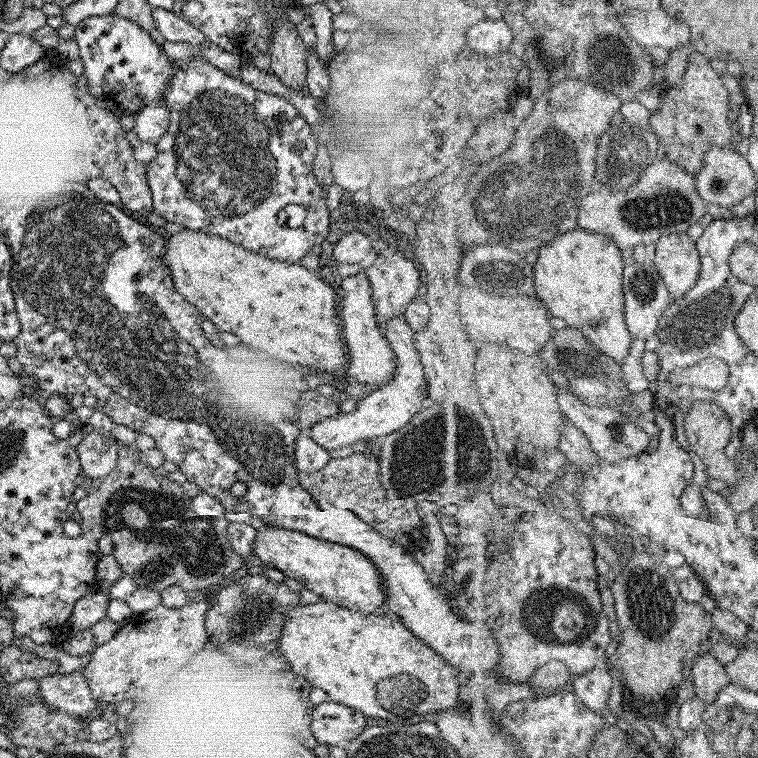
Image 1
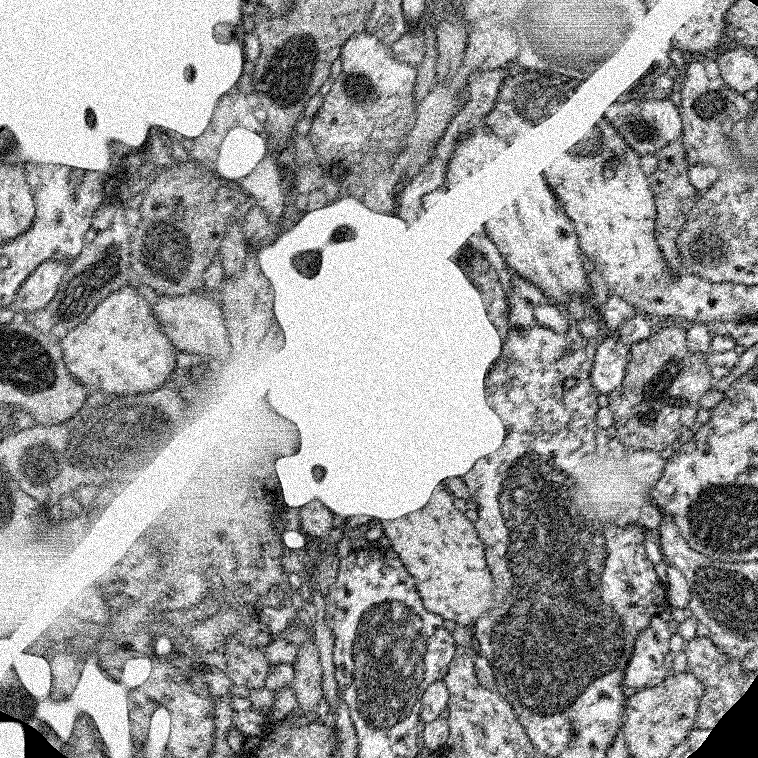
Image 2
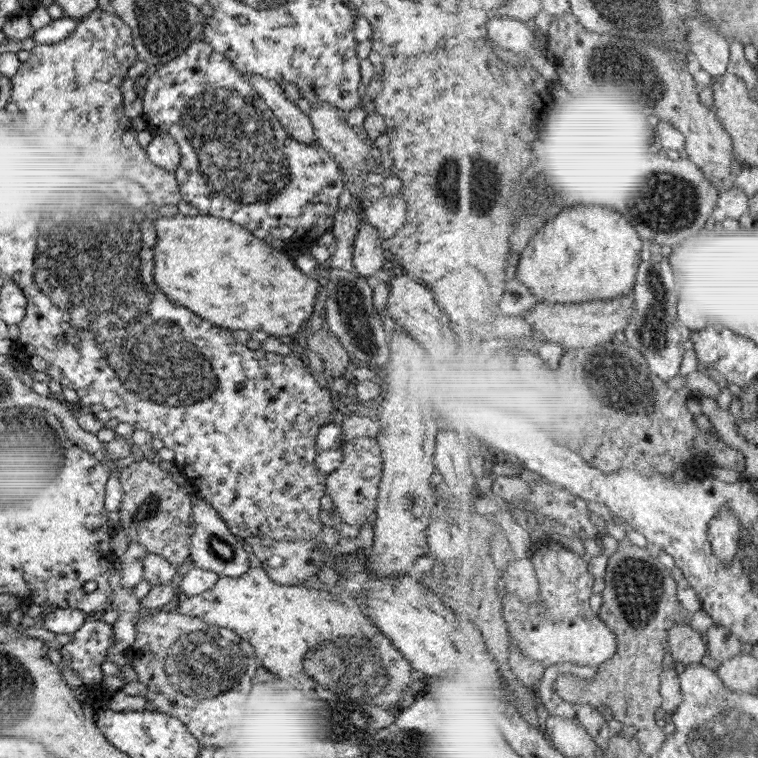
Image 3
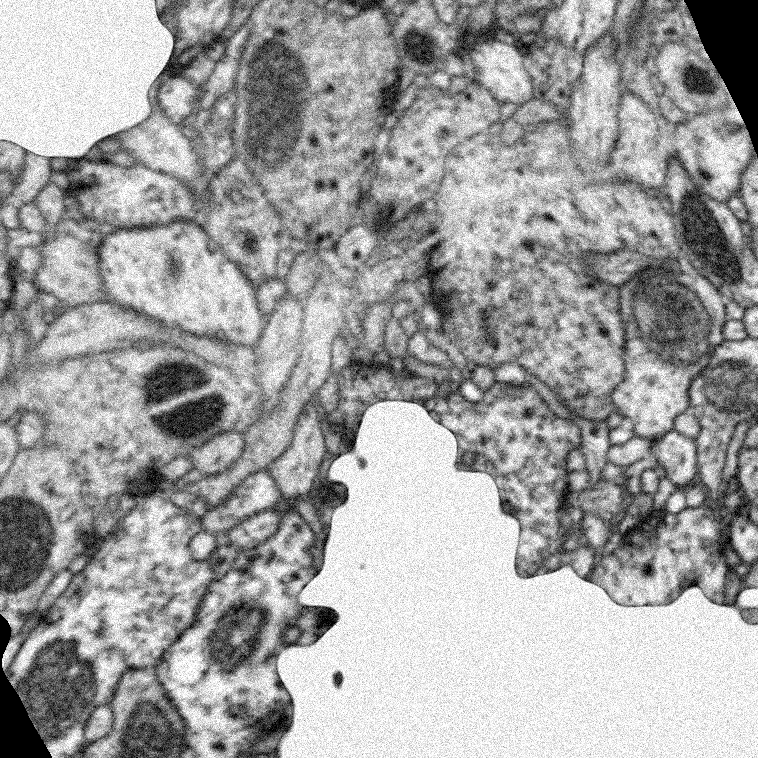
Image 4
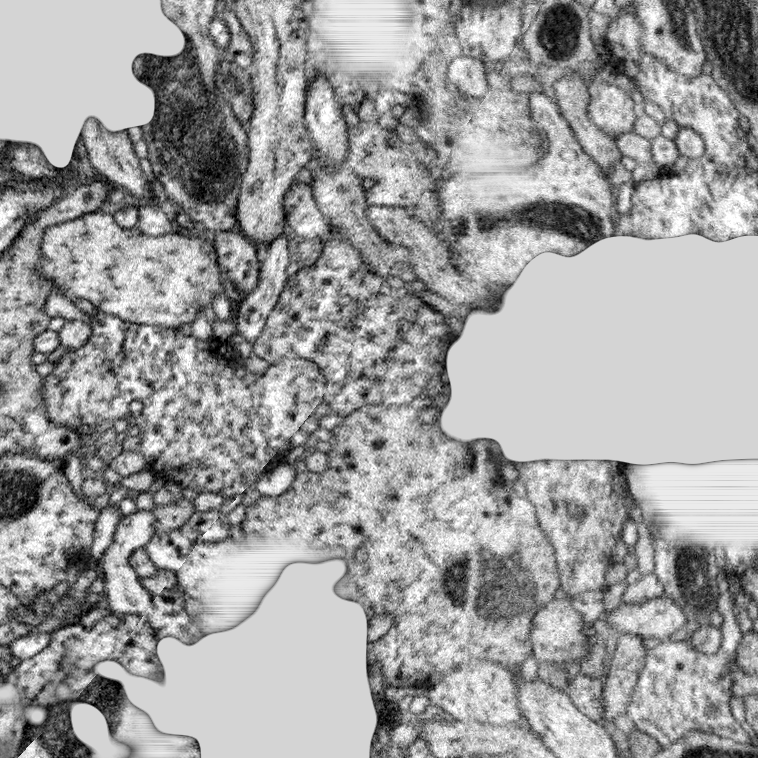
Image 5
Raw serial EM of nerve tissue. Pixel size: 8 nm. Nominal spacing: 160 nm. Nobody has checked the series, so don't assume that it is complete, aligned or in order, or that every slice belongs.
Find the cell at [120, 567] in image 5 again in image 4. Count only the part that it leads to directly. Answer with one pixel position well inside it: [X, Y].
[677, 451]

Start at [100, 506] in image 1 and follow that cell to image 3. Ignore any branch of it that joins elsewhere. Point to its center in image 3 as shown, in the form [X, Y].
[155, 513]

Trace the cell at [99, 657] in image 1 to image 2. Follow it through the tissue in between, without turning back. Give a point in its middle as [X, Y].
[595, 174]

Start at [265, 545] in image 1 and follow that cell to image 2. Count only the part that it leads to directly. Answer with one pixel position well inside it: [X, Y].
[525, 220]

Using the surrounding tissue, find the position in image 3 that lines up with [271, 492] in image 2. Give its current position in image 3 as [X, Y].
[425, 231]

